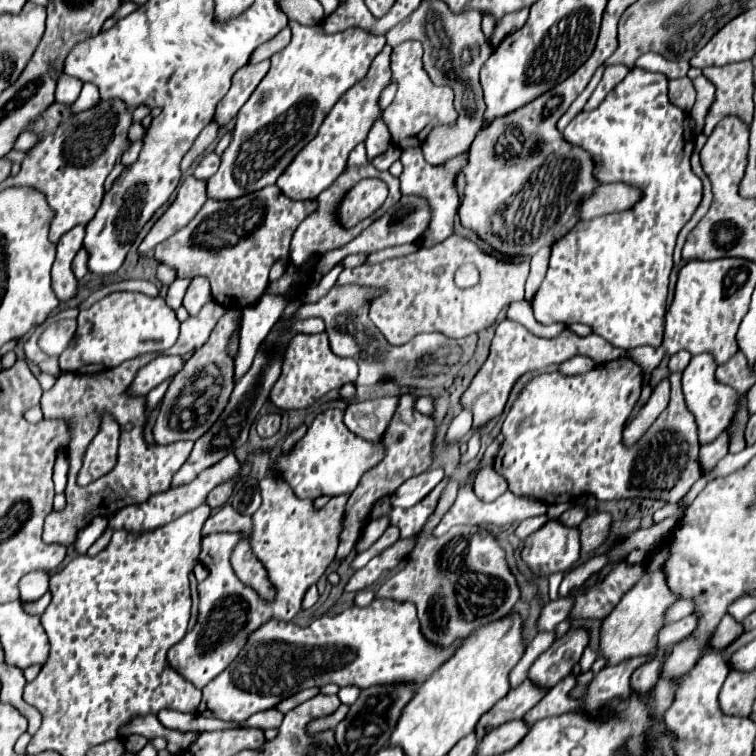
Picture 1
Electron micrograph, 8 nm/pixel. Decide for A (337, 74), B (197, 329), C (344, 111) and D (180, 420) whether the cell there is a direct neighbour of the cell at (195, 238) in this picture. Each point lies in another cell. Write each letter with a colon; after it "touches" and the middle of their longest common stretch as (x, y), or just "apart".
A: touches (241, 195)
B: touches (220, 303)
C: touches (290, 198)
D: touches (234, 309)

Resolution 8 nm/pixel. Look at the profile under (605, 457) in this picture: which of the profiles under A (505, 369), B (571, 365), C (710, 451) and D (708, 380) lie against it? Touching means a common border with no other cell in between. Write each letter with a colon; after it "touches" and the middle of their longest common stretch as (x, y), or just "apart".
A: touches (610, 360)
B: touches (575, 373)
C: touches (699, 461)
D: touches (689, 409)

